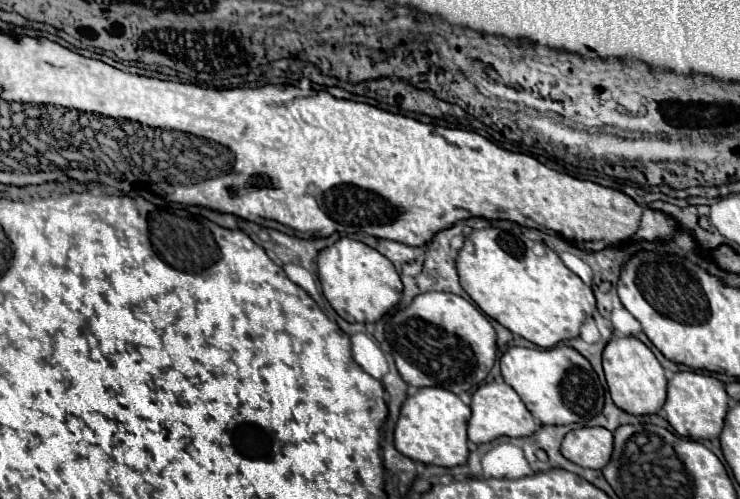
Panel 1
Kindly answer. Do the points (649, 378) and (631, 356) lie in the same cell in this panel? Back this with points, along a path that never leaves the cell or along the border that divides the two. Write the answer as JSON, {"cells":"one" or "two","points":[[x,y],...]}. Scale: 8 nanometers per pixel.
{"cells":"one","points":[[640,369]]}

